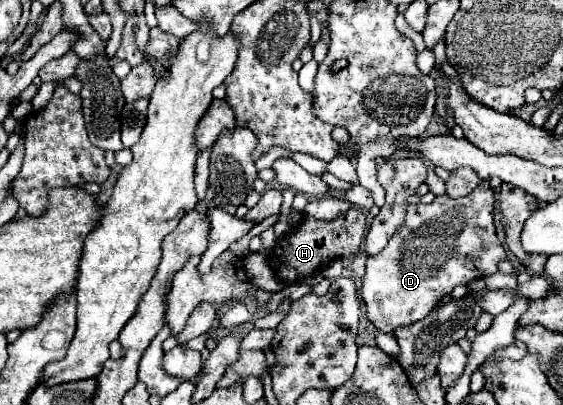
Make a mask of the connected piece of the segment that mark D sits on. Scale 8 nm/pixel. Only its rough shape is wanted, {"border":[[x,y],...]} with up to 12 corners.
{"border":[[482,181],[408,205],[362,277],[382,333],[424,319],[506,253]]}

